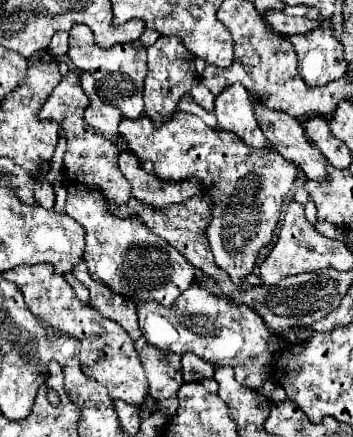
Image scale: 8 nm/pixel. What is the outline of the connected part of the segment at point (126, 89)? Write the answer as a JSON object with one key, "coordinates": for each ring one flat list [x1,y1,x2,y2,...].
{"coordinates":[[78,23,70,29,68,57,80,71,92,73,92,77,96,79,98,97,106,99,106,103,118,107,124,113,124,117,138,119,144,113,142,89,144,89,144,77,146,77,146,49,140,41,102,49,94,43,94,35,92,35,90,27]]}

